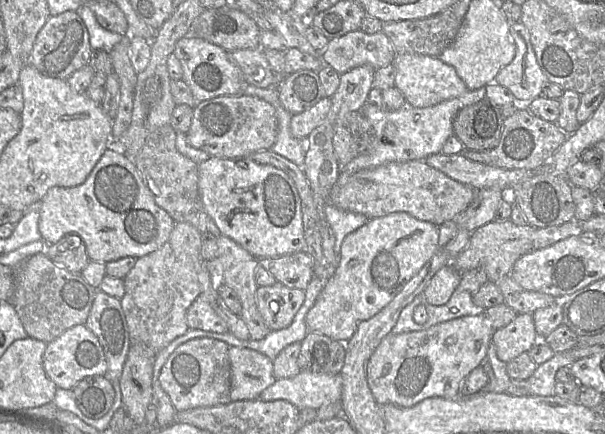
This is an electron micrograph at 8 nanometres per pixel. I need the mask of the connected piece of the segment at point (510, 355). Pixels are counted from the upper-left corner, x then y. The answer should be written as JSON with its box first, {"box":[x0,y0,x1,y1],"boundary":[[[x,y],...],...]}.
{"box":[491,313,539,363],"boundary":[[[518,313],[516,317],[506,326],[494,330],[491,342],[493,343],[497,356],[500,360],[507,363],[523,352],[530,349],[539,341],[535,330],[533,316],[530,313]]]}

